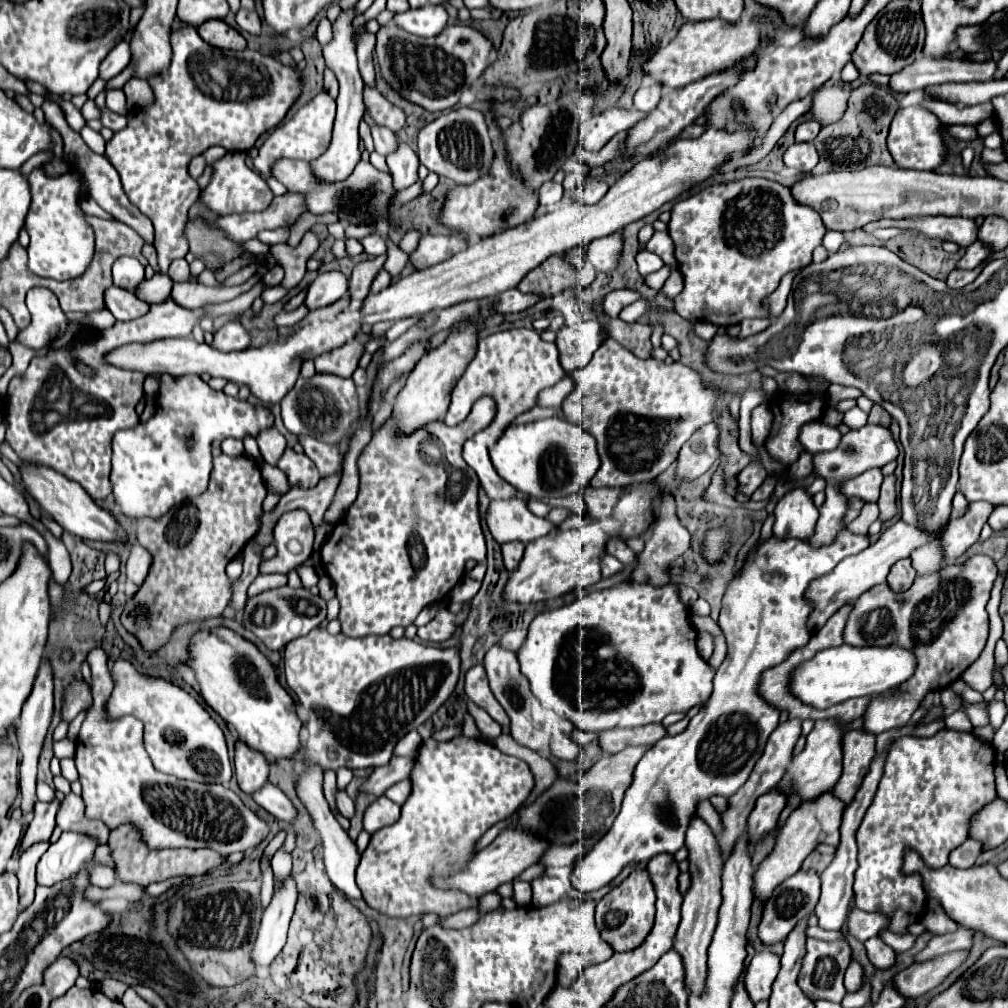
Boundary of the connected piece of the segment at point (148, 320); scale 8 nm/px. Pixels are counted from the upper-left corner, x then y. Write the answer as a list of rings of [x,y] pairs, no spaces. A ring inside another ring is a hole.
[[[167,298],[165,302],[159,304],[149,304],[149,312],[141,318],[129,320],[129,322],[115,322],[111,328],[97,330],[93,338],[81,338],[75,336],[69,344],[61,348],[47,348],[45,354],[33,356],[29,368],[21,374],[15,376],[9,382],[9,390],[5,396],[5,406],[7,406],[7,434],[5,442],[21,454],[21,460],[27,464],[39,464],[57,470],[59,474],[67,476],[69,480],[79,482],[85,492],[93,500],[107,498],[111,494],[111,482],[109,482],[109,472],[111,472],[111,438],[119,428],[131,428],[133,424],[139,422],[139,416],[135,412],[135,406],[143,398],[143,380],[145,374],[137,370],[123,370],[119,366],[113,366],[107,360],[107,354],[113,352],[115,348],[121,348],[123,344],[149,344],[153,340],[163,340],[163,338],[189,338],[195,324],[199,324],[205,316],[203,308],[183,308],[179,306],[173,298]],[[79,364],[85,364],[87,368],[93,370],[91,376],[85,376],[83,372],[77,370]]]

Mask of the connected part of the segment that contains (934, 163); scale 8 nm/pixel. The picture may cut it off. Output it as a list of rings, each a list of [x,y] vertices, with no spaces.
[[[909,106],[909,108],[897,110],[897,114],[891,122],[889,138],[887,138],[887,146],[889,146],[889,152],[895,160],[895,164],[899,168],[935,170],[945,160],[941,132],[943,132],[943,128],[941,128],[937,116],[931,114],[929,110],[925,110],[923,106]]]

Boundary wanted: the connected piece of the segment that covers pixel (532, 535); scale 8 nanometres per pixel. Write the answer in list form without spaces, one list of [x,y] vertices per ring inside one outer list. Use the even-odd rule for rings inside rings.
[[[517,496],[507,500],[491,500],[487,508],[487,526],[499,544],[511,540],[529,544],[557,528],[551,520],[535,516],[527,508],[527,500]]]

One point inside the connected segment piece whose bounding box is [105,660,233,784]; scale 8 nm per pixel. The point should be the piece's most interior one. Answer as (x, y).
(181, 739)

